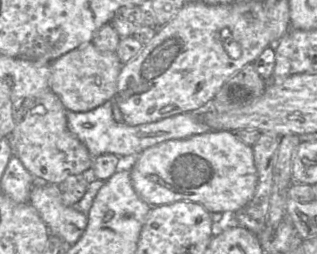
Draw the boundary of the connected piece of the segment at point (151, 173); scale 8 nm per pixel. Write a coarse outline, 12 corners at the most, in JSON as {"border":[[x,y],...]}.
{"border":[[209,131],[144,150],[131,168],[150,206],[233,214],[253,197],[253,149]]}

